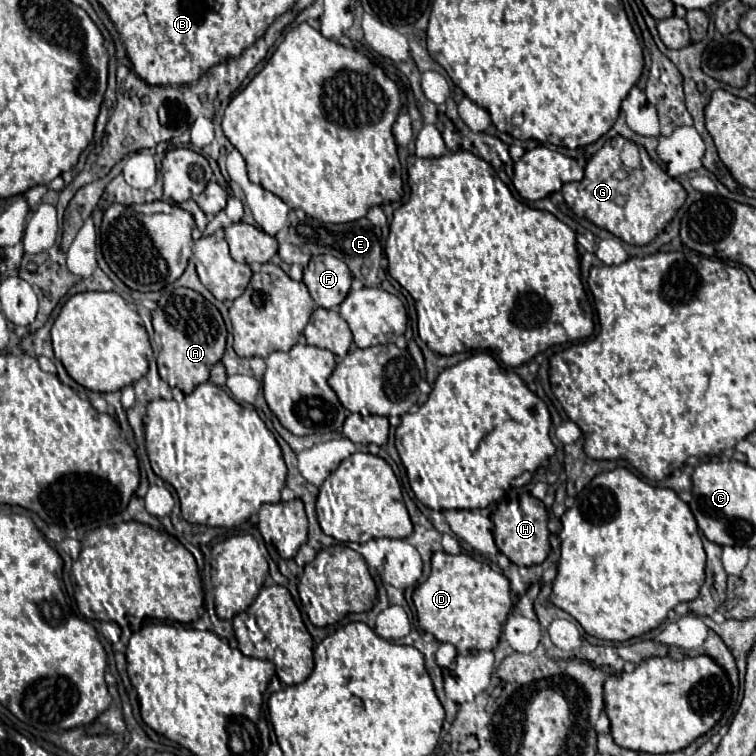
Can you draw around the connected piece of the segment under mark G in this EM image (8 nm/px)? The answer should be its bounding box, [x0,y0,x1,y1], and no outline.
[561,138,687,246]

